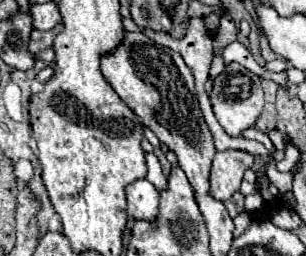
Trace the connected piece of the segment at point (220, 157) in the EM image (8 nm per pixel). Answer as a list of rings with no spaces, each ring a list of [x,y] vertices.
[[[219,151],[213,157],[211,167],[211,197],[217,201],[227,201],[233,193],[239,191],[245,169],[253,165],[253,155],[247,151]]]

